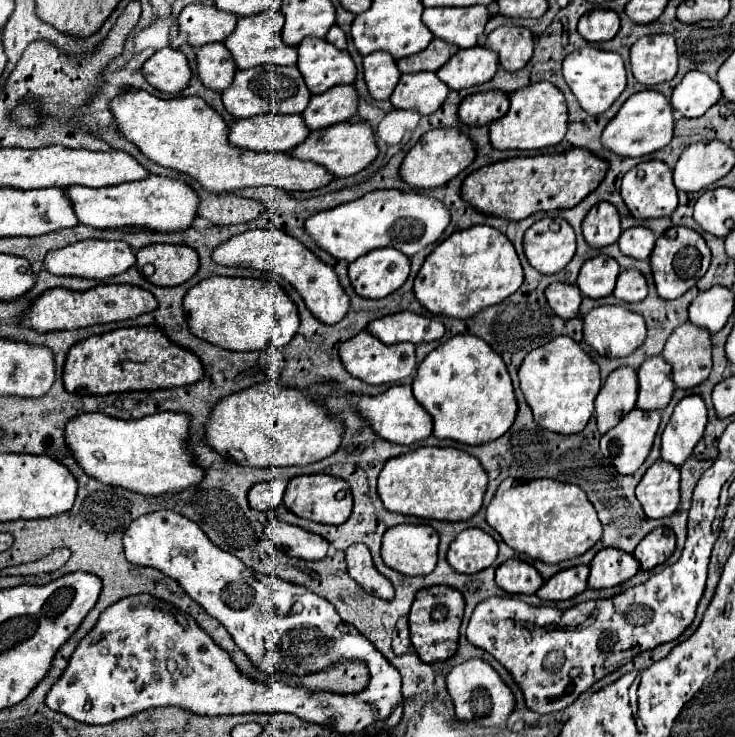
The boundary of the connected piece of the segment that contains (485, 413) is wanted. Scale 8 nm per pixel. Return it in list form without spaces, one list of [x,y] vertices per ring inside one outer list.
[[[458,334],[432,350],[418,366],[412,390],[416,400],[434,418],[434,436],[464,444],[478,446],[500,438],[514,424],[518,412],[504,360],[478,336]]]

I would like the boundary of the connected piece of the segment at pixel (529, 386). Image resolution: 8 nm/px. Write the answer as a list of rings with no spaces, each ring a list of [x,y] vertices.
[[[560,336],[560,338],[548,342],[544,346],[540,346],[540,348],[534,348],[524,358],[524,364],[520,366],[518,376],[520,376],[520,386],[522,386],[522,392],[526,396],[526,402],[532,408],[534,420],[542,428],[546,428],[550,432],[556,432],[556,434],[576,434],[576,432],[584,430],[584,426],[588,424],[588,420],[590,420],[590,416],[594,412],[594,400],[596,400],[596,394],[600,392],[602,382],[600,382],[598,364],[572,338]]]

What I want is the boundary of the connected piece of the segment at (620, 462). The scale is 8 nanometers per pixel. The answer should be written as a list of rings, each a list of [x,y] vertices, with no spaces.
[[[634,408],[612,430],[608,430],[602,436],[600,450],[614,464],[614,468],[620,474],[634,474],[644,464],[644,460],[652,448],[654,436],[658,432],[658,426],[660,426],[660,412],[640,412],[638,408]]]

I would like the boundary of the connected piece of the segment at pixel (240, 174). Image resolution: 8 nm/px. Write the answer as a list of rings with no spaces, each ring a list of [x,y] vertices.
[[[130,90],[112,100],[112,114],[122,134],[134,142],[144,156],[160,166],[190,174],[210,192],[232,192],[236,188],[278,186],[282,190],[316,190],[334,178],[312,160],[298,160],[282,152],[252,152],[228,142],[228,124],[202,98],[158,98],[144,90]]]

